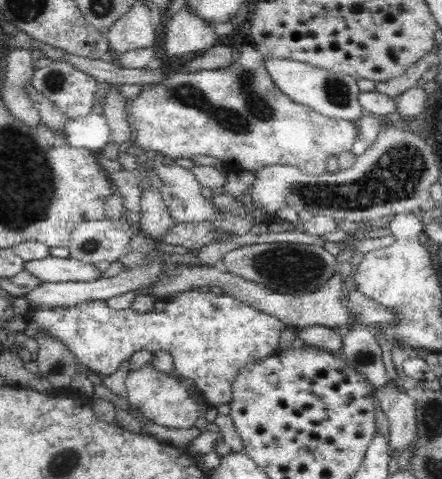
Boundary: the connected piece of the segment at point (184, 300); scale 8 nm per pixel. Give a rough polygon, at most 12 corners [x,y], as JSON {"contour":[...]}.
{"contour":[[188,290],[161,312],[102,300],[30,315],[79,363],[116,373],[172,356],[206,405],[285,326],[228,294]]}

